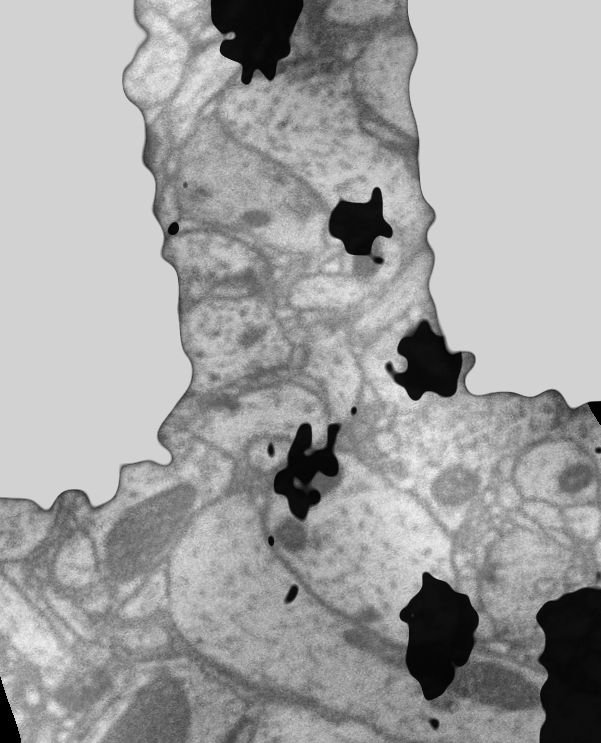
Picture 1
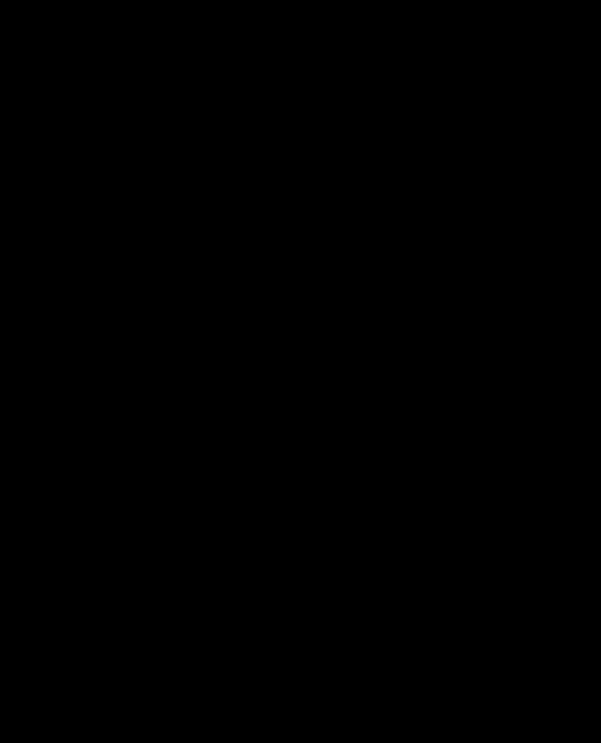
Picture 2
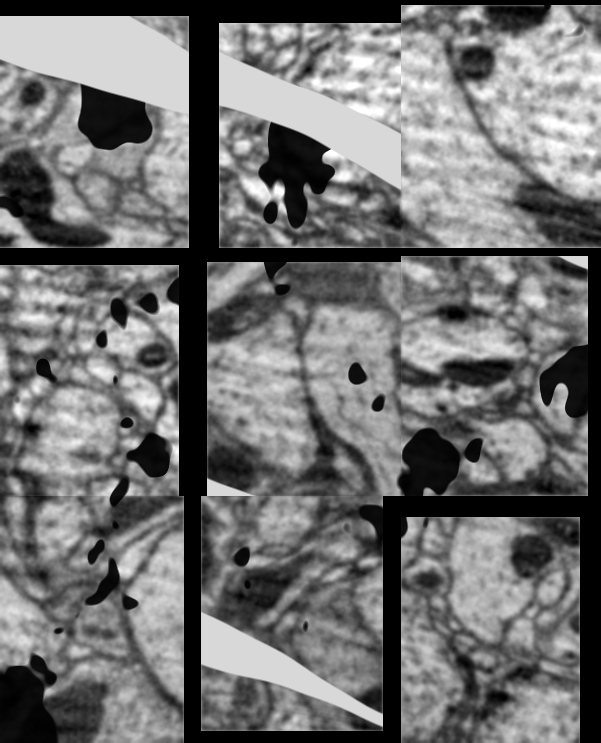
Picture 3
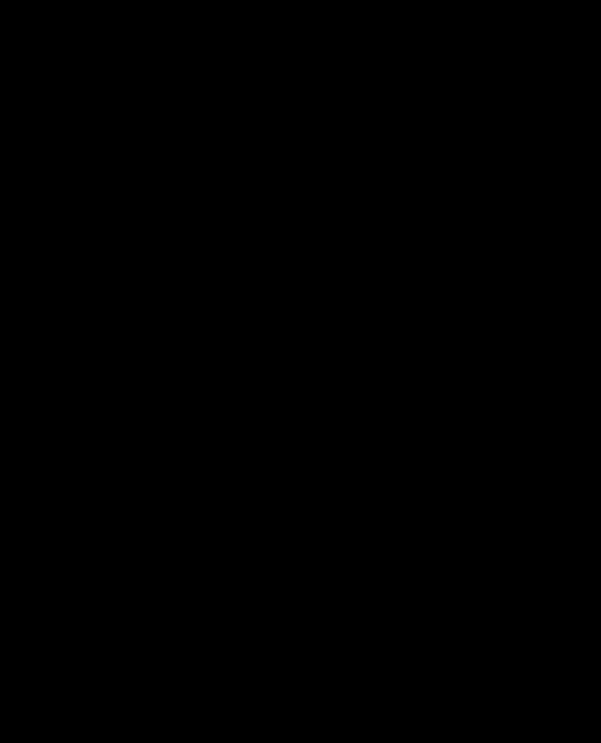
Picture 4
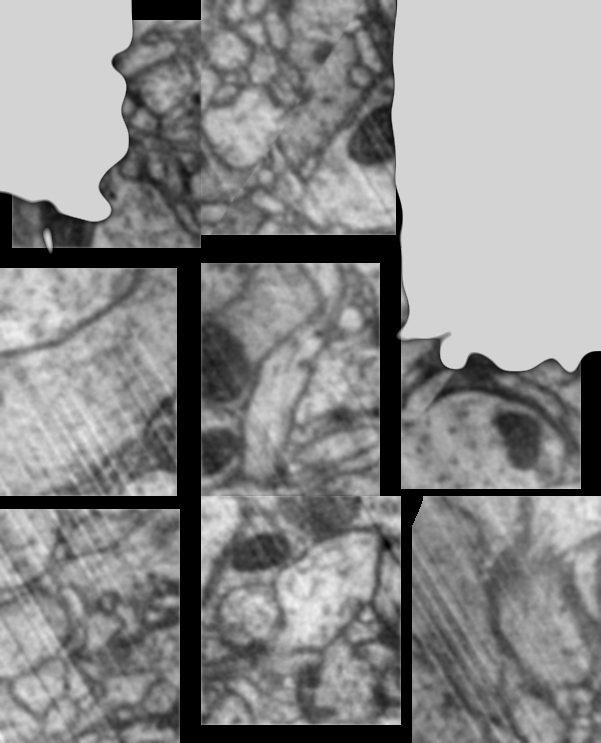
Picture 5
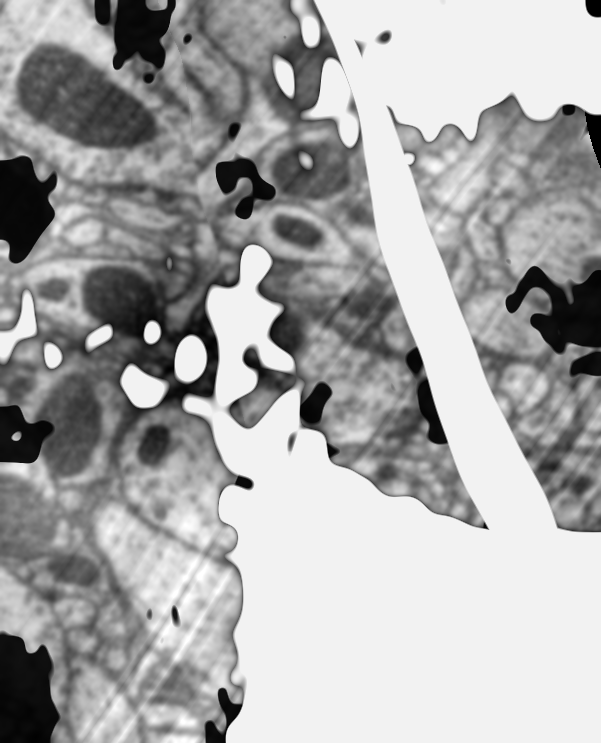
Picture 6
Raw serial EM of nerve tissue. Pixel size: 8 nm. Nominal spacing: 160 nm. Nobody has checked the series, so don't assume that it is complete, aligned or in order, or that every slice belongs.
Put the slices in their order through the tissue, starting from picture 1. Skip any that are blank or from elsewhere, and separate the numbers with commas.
1, 3, 5, 6

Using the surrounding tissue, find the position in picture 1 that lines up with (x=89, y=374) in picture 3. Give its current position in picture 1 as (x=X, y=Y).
(x=520, y=510)

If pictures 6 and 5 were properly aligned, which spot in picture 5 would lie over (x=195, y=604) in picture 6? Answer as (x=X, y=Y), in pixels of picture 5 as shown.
(x=94, y=380)

